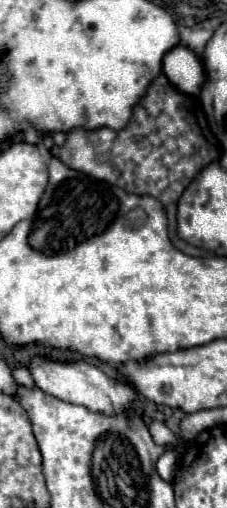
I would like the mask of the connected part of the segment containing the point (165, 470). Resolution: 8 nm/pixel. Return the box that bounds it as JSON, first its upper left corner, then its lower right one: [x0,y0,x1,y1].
[157,450,179,482]

